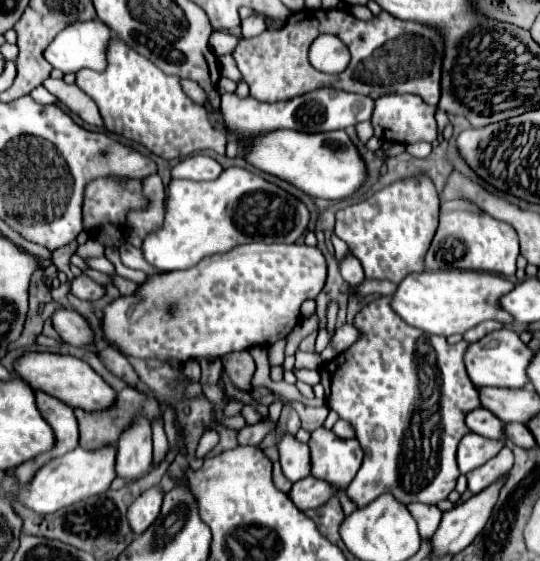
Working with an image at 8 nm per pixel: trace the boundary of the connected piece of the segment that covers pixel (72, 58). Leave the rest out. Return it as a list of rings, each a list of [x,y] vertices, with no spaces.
[[[88,20],[88,22],[76,22],[66,26],[46,48],[44,58],[58,70],[62,70],[64,74],[68,72],[78,72],[82,68],[92,68],[96,72],[104,72],[106,70],[106,48],[112,40],[112,30],[100,22],[100,20]]]

